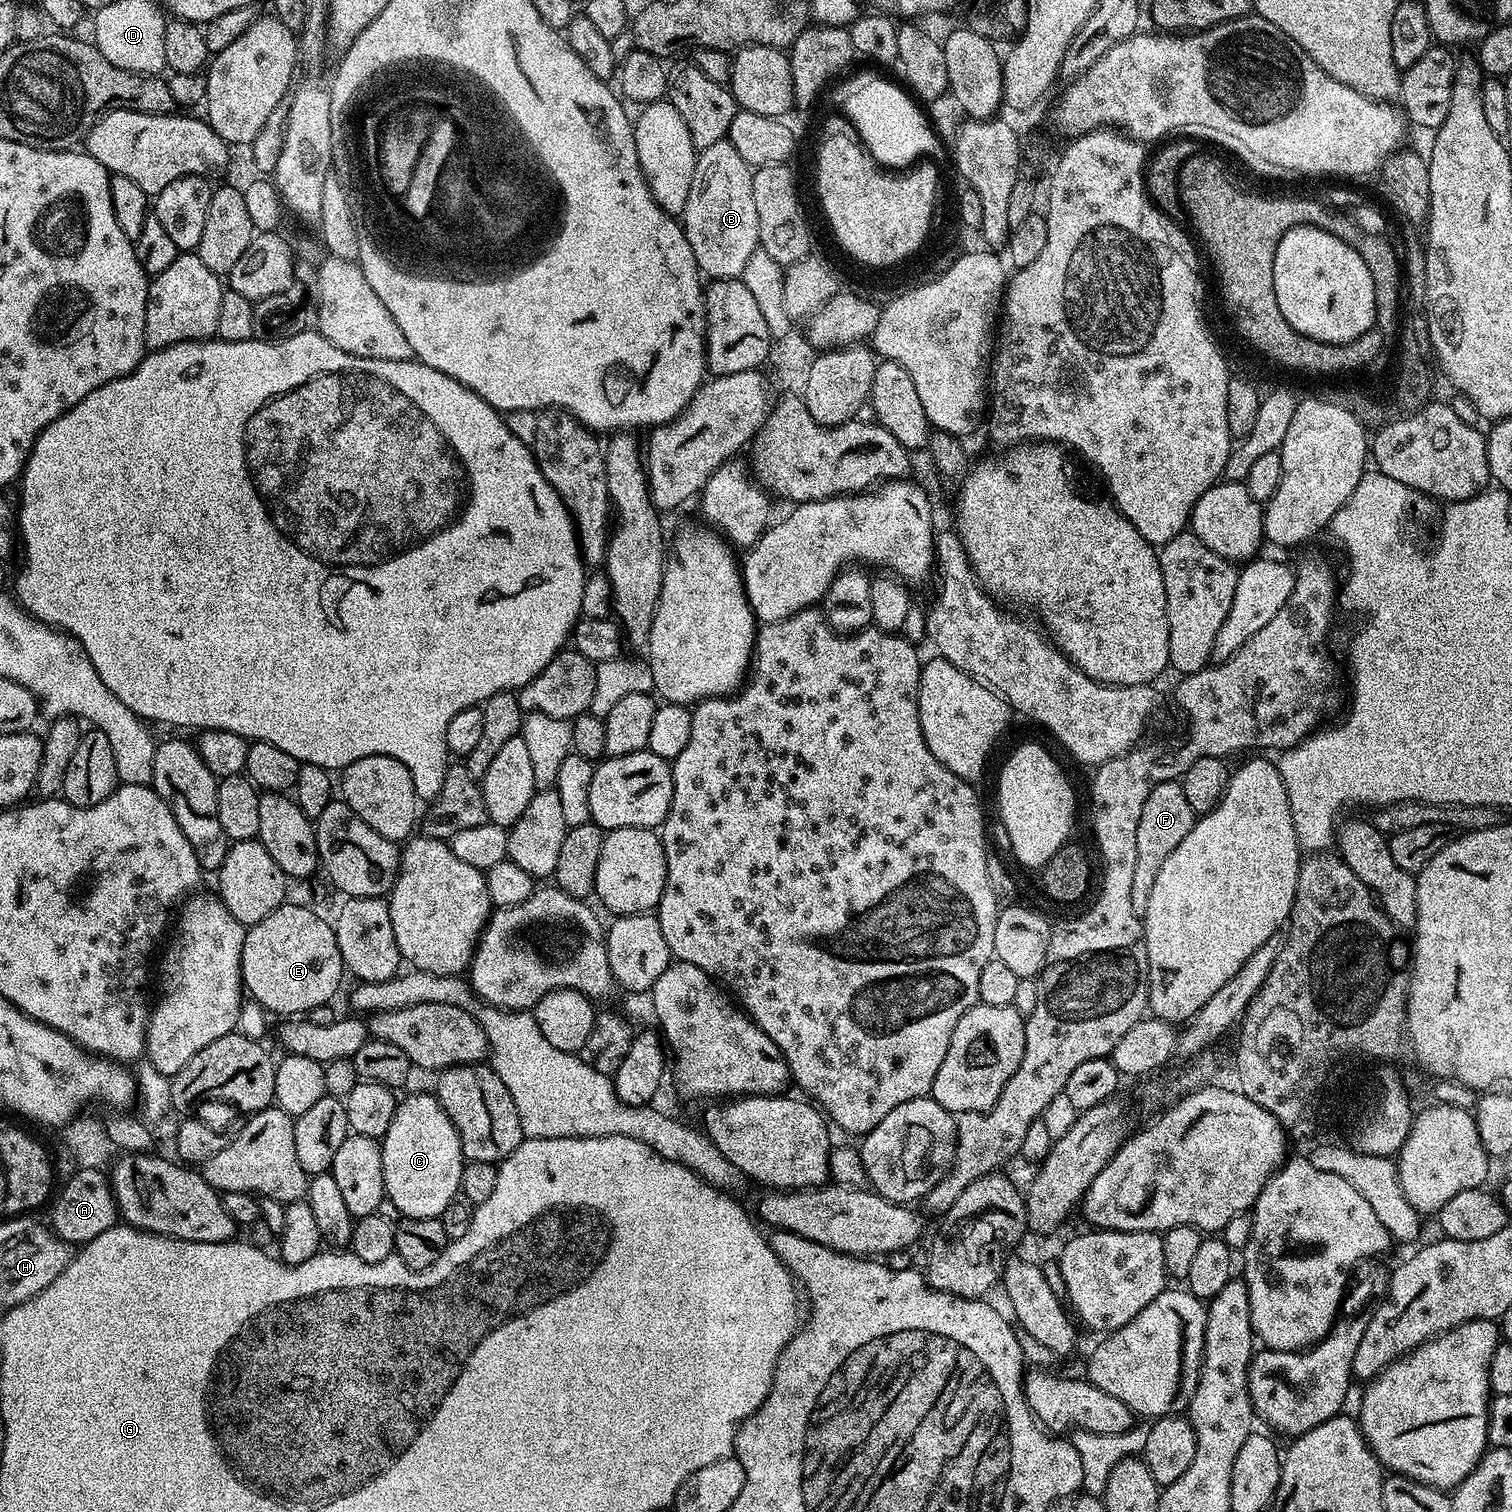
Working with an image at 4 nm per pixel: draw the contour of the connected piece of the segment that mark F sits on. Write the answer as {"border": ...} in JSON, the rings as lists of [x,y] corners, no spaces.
{"border":[[[1167,780],[1154,790],[1150,790],[1150,798],[1142,806],[1142,818],[1138,818],[1138,858],[1134,858],[1134,883],[1130,890],[1130,902],[1134,906],[1134,914],[1143,917],[1146,906],[1150,902],[1150,890],[1154,890],[1154,878],[1158,878],[1158,870],[1162,870],[1162,862],[1178,850],[1178,842],[1190,834],[1195,826],[1198,814],[1190,810],[1190,802],[1186,799],[1186,790],[1182,790],[1180,780]]]}

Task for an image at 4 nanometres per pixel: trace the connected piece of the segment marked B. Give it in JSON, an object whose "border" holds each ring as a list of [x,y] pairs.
{"border":[[[727,138],[714,142],[714,145],[701,149],[697,155],[693,181],[689,197],[681,213],[684,233],[694,252],[695,261],[701,273],[709,279],[729,280],[741,277],[750,260],[750,255],[758,250],[758,210],[755,209],[753,190],[753,169],[745,162],[738,150]]]}

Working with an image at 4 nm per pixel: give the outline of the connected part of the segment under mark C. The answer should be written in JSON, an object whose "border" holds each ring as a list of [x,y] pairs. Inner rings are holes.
{"border":[[[431,1091],[416,1092],[397,1103],[390,1130],[382,1137],[384,1194],[404,1218],[438,1218],[460,1192],[466,1161],[454,1122]]]}

